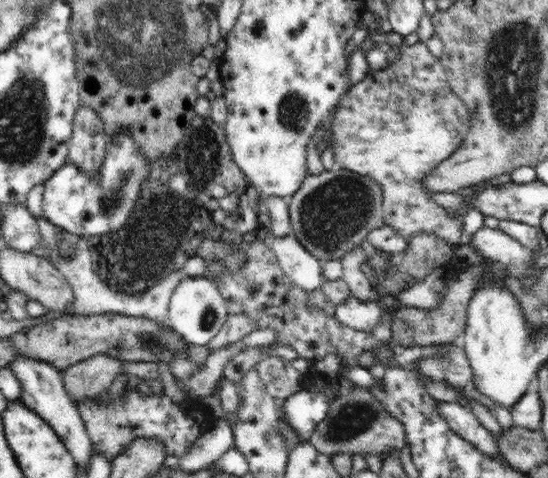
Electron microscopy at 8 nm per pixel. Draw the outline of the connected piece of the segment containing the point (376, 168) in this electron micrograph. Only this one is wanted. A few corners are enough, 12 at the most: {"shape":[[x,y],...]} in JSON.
{"shape":[[424,42],[371,69],[336,107],[336,167],[382,188],[406,241],[456,247],[423,179],[470,112]]}

